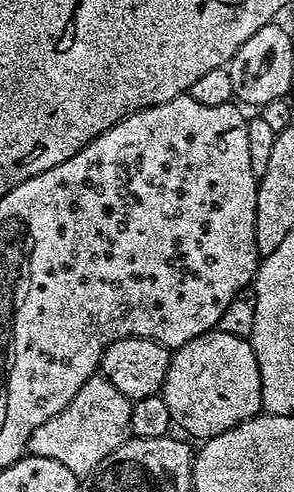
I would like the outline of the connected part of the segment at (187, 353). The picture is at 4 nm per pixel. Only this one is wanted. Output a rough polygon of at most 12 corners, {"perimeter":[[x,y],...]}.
{"perimeter":[[217,330],[171,355],[160,395],[205,442],[263,411],[254,347]]}

